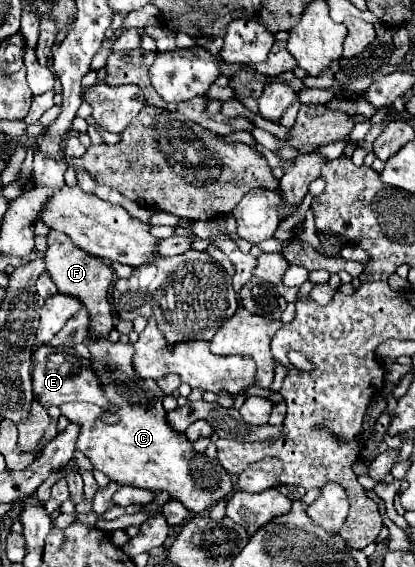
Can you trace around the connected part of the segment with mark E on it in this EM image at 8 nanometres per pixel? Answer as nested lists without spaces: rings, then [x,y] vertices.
[[[35,344],[33,348],[33,396],[43,408],[61,406],[65,402],[91,402],[101,408],[115,408],[103,400],[103,388],[99,388],[99,380],[91,374],[91,364],[87,358],[61,350],[51,344]]]

